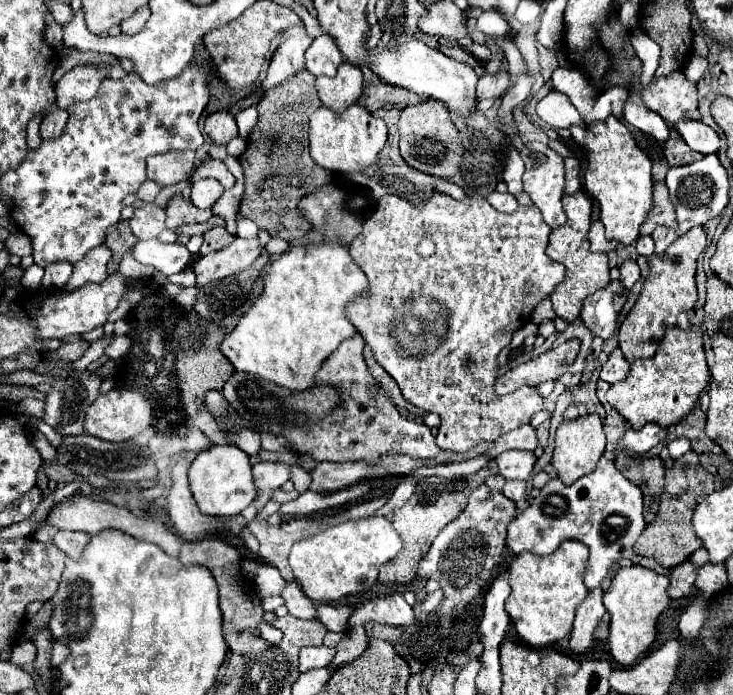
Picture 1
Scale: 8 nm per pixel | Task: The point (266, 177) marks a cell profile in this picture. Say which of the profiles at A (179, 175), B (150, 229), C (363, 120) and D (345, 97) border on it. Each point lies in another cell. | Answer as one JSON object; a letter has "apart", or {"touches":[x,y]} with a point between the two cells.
{"A":"apart","B":"apart","C":{"touches":[308,144]},"D":{"touches":[317,92]}}

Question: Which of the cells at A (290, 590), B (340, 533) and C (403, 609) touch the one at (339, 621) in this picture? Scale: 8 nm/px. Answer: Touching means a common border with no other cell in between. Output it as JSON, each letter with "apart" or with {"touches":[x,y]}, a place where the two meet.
{"A":{"touches":[315,610]},"B":{"touches":[324,602]},"C":{"touches":[348,617]}}

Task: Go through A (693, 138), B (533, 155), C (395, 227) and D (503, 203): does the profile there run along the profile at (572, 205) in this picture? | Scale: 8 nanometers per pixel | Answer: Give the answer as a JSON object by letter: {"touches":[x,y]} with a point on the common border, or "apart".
{"A":"apart","B":{"touches":[564,213]},"C":{"touches":[554,260]},"D":"apart"}

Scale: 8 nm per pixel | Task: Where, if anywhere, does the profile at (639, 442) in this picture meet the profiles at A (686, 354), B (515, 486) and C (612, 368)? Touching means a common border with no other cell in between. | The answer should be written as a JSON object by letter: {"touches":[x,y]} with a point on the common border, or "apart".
{"A":{"touches":[649,422]},"B":"apart","C":"apart"}

